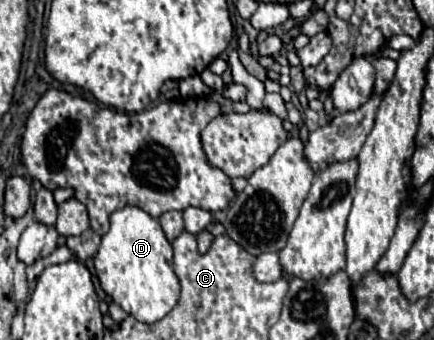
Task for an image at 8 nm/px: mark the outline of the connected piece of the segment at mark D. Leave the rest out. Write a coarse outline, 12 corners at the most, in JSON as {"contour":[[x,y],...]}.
{"contour":[[133,205],[93,257],[99,285],[141,323],[179,299],[171,243]]}

